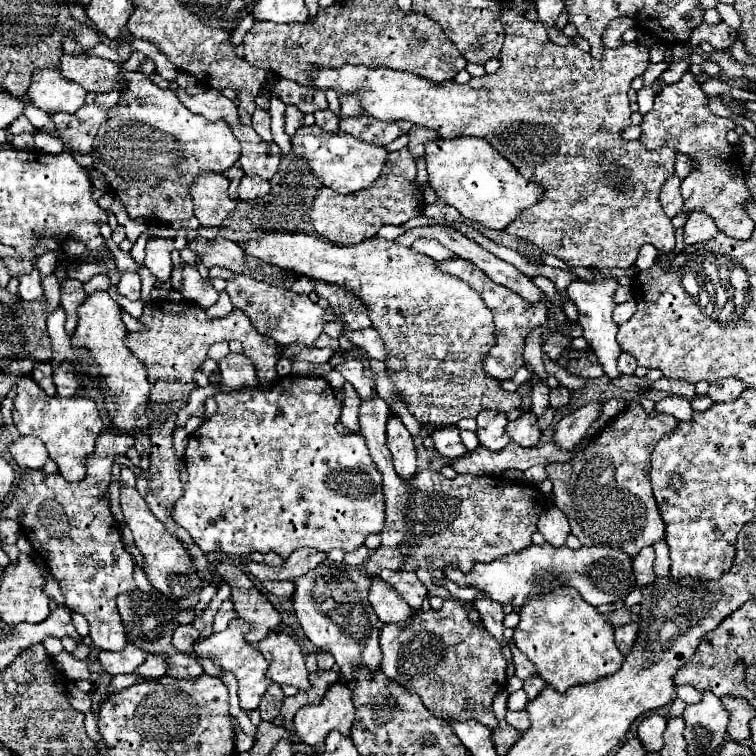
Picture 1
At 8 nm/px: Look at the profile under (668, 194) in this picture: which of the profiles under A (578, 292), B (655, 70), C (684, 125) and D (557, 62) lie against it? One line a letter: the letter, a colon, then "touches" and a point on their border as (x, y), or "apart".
A: apart
B: apart
C: touches (681, 195)
D: touches (659, 197)

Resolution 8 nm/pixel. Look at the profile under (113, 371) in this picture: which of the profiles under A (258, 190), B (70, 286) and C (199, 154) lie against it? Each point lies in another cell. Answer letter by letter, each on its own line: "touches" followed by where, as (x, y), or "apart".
A: apart
B: touches (78, 315)
C: apart

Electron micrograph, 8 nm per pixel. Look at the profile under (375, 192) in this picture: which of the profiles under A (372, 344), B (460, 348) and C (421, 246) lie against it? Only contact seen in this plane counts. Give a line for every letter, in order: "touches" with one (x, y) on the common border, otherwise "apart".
A: apart
B: touches (350, 244)
C: apart

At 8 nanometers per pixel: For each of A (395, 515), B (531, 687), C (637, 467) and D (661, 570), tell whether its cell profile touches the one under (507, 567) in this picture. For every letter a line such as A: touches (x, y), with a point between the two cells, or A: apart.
A: touches (485, 561)
B: apart
C: touches (610, 546)
D: apart

